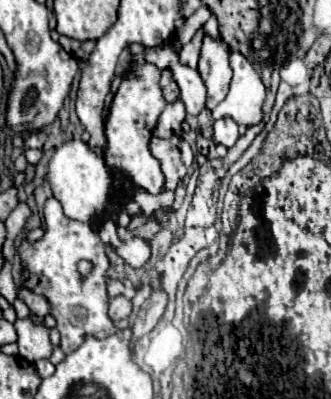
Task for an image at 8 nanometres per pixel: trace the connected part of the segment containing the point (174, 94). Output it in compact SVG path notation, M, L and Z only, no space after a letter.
M162 69L160 71L160 89L162 89L162 95L164 95L164 99L168 103L178 101L178 85L176 85L170 69Z

